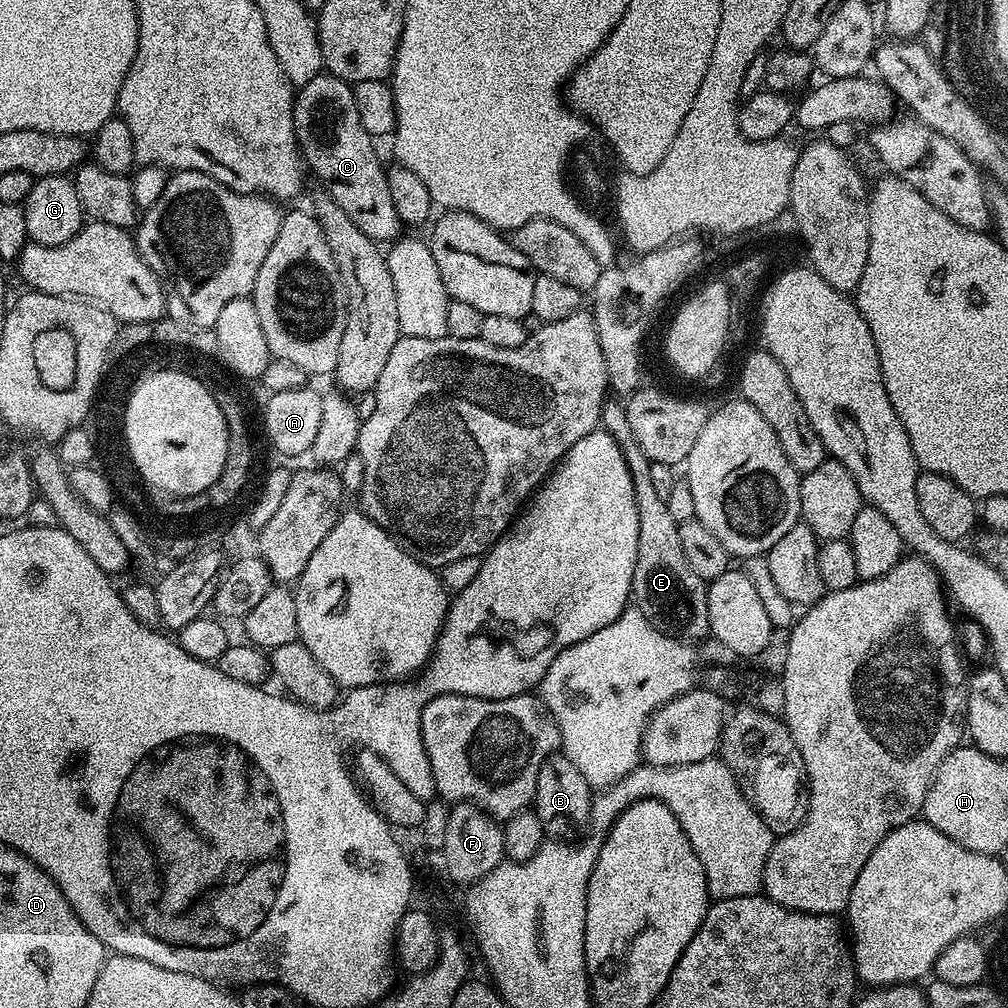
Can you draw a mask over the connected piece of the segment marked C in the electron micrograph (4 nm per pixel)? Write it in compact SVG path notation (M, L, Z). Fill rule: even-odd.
M331 74L312 78L295 93L292 117L303 163L316 171L317 178L324 183L323 191L346 210L350 222L362 234L377 242L395 241L401 235L402 223L390 198L385 165L380 165L376 153L377 141L366 134L366 126L358 118L352 85Z

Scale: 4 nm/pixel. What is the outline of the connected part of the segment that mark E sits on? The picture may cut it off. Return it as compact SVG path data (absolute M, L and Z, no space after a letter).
M605 399L600 415L603 431L618 442L634 482L636 505L638 506L638 554L634 562L632 595L635 607L657 628L661 628L677 638L687 638L697 642L709 635L708 626L708 584L686 562L686 553L682 551L682 541L678 538L679 524L670 514L670 506L665 496L658 494L654 482L650 479L652 461L638 446L638 438L630 430L628 409L619 399Z

